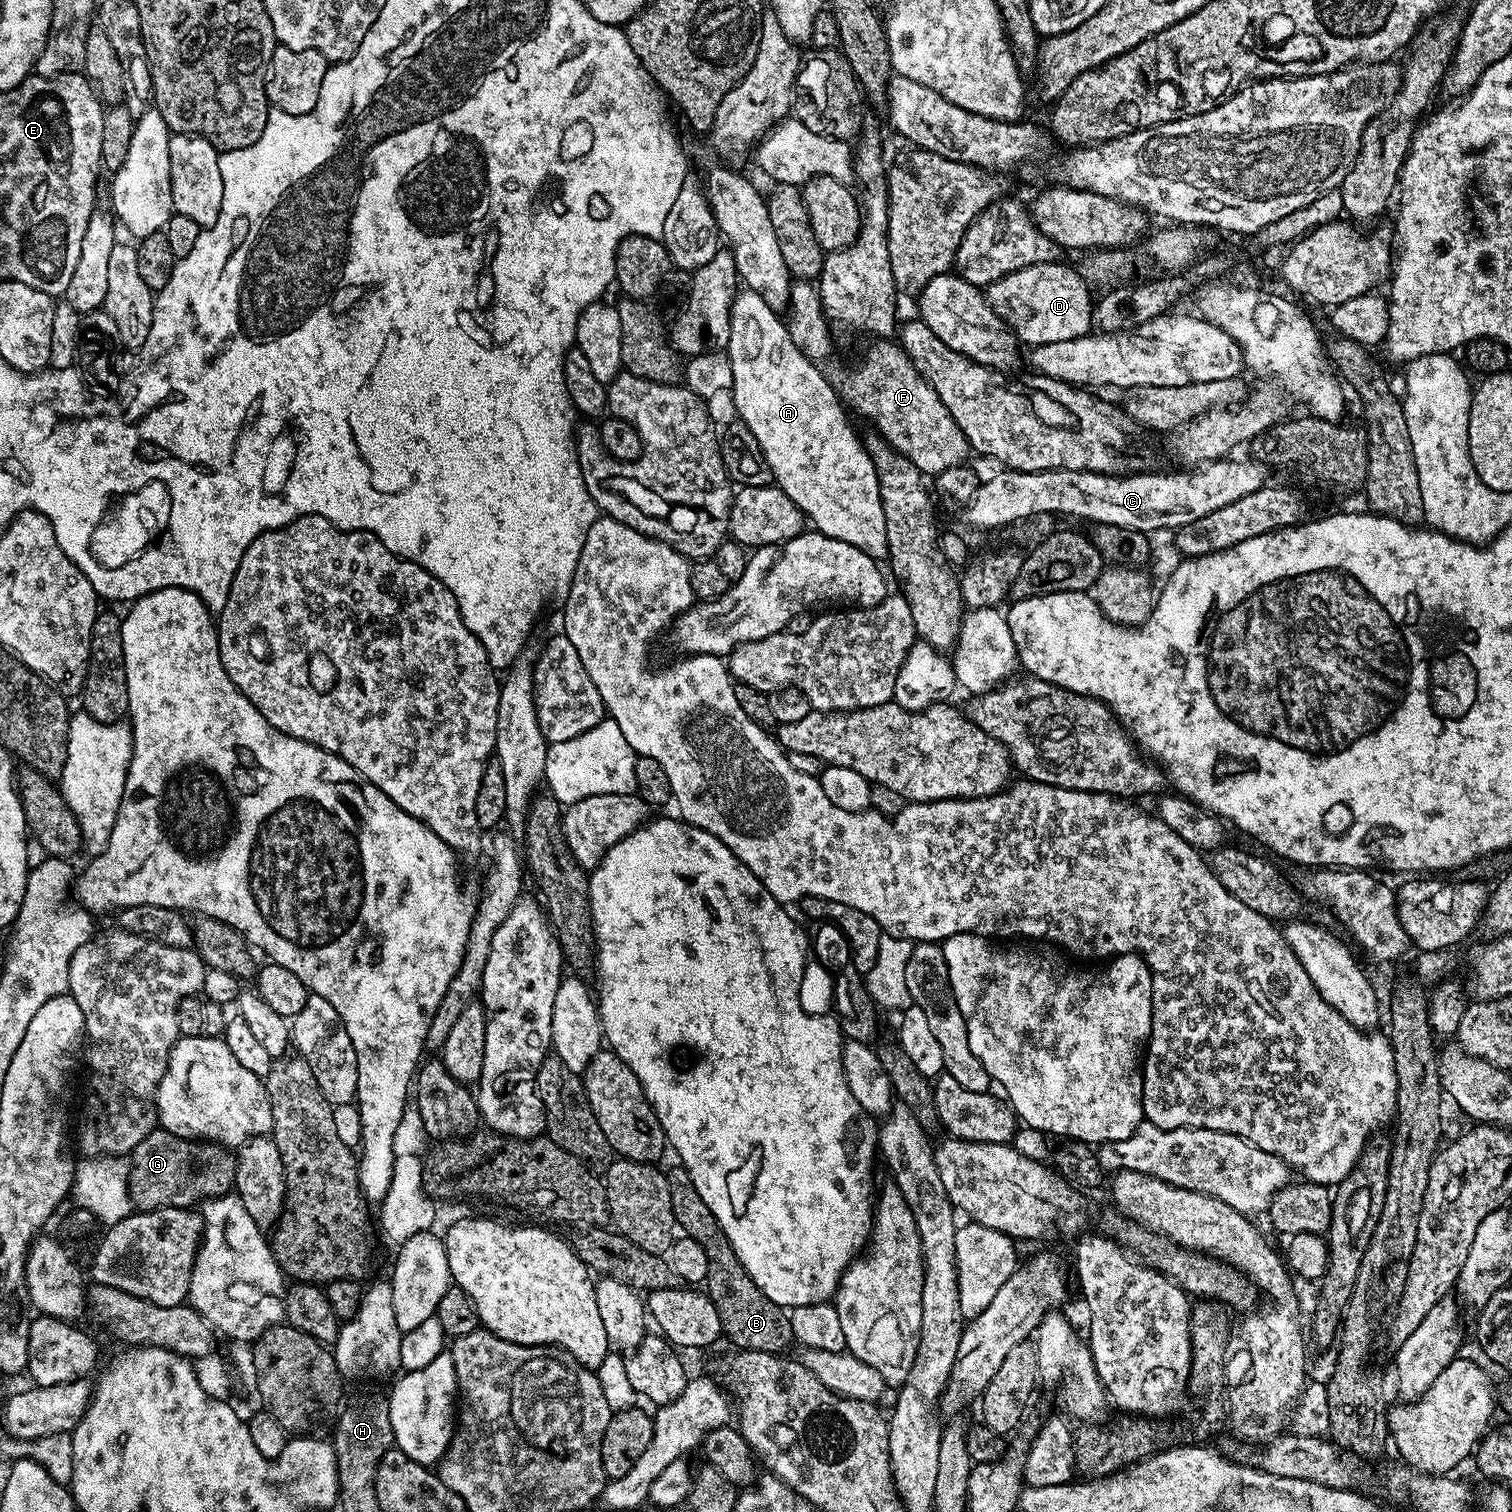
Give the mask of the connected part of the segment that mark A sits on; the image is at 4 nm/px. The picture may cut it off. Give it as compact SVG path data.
M749 290L737 291L732 299L730 338L726 349L733 367L734 406L739 423L745 424L754 434L762 454L772 471L775 487L781 488L814 523L815 531L832 539L840 539L875 558L888 551L886 514L880 497L878 474L868 453L865 441L856 437L848 421L845 405L837 389L812 365L813 361L794 346L788 325L781 313L763 301L760 294Z

